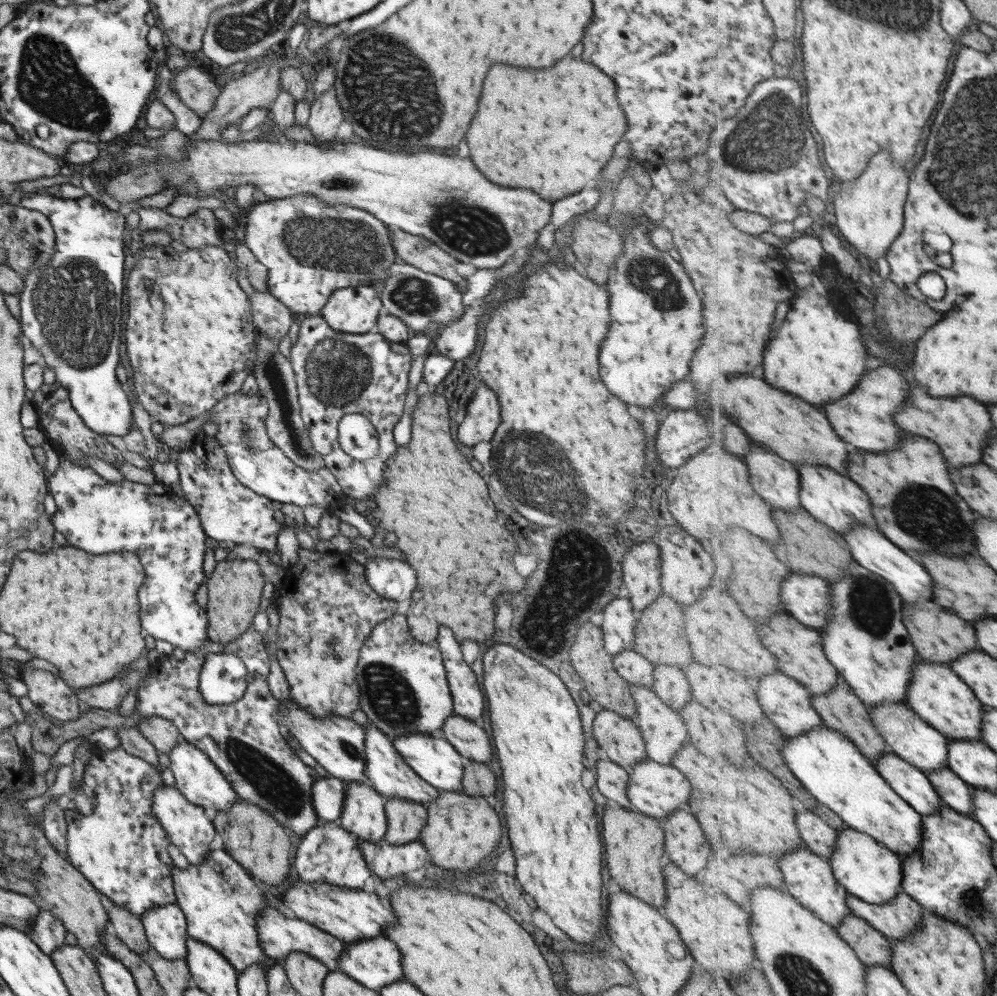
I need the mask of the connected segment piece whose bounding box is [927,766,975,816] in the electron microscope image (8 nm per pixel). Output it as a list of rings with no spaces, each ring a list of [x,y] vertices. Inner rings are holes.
[[[949,766],[937,773],[927,774],[945,804],[967,816],[973,816],[975,788],[959,777]]]

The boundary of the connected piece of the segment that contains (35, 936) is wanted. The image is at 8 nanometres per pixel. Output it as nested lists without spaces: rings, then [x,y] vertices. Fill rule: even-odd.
[[[40,910],[31,924],[28,936],[41,949],[41,952],[49,955],[63,945],[65,931],[61,921],[53,913]]]

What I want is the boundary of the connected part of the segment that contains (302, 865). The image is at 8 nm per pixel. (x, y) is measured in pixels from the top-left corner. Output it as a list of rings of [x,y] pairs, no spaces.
[[[337,822],[317,824],[301,837],[295,850],[293,868],[303,882],[327,882],[339,888],[359,890],[370,875],[359,852],[359,840],[355,835],[343,830]]]

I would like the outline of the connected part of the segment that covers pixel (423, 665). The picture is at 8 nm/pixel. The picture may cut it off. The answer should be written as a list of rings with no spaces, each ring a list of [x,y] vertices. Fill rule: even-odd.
[[[393,613],[379,623],[361,645],[354,670],[359,692],[358,709],[390,740],[409,732],[438,734],[445,718],[454,714],[440,652],[433,643],[423,644],[413,639],[405,615]]]

